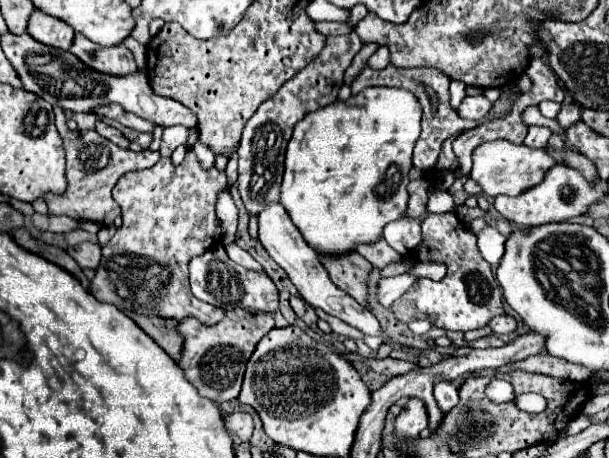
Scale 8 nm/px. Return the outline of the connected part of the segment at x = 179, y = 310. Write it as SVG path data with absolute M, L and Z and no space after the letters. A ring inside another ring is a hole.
M189 151L183 159L183 163L179 167L171 165L171 159L159 159L157 165L153 165L151 169L143 169L143 171L133 171L123 175L117 185L113 187L113 199L117 201L117 205L123 211L123 225L117 229L117 233L113 235L113 239L103 247L103 257L101 263L97 267L95 279L91 281L91 293L95 299L103 301L103 303L111 303L115 307L119 307L121 311L133 311L137 315L157 315L163 319L183 319L183 317L195 317L199 319L203 325L215 325L225 317L225 311L221 307L213 307L209 303L203 303L199 299L195 299L195 295L191 295L191 287L189 287L189 261L195 255L203 255L219 237L219 223L215 217L215 197L221 189L227 189L227 179L225 173L213 169L203 169L199 165L199 161L195 159L193 151ZM115 255L139 255L139 257L149 257L159 265L169 267L171 271L163 271L163 275L159 275L161 285L157 287L157 279L155 279L155 291L149 291L153 297L153 303L149 301L125 301L125 277L123 281L115 281L113 273L111 273L111 259Z

